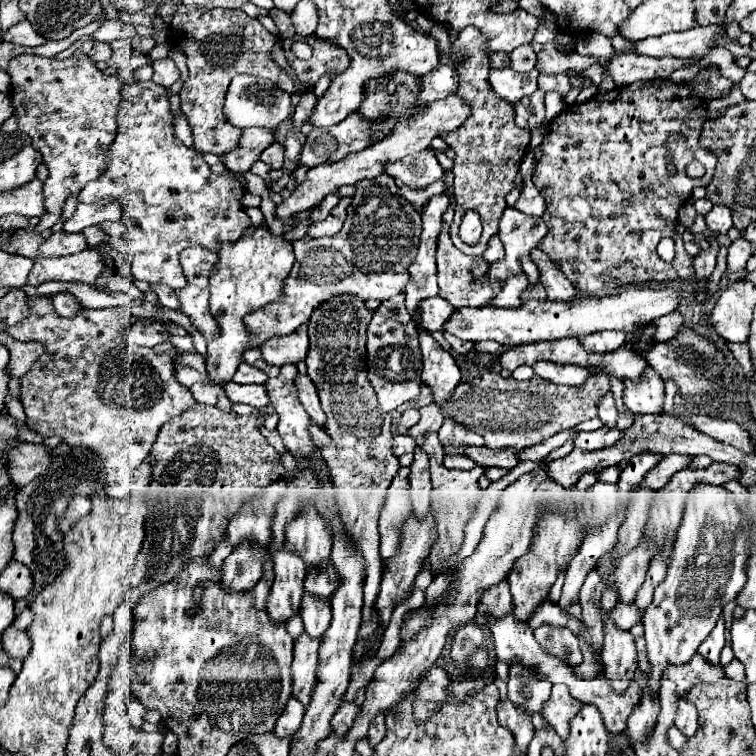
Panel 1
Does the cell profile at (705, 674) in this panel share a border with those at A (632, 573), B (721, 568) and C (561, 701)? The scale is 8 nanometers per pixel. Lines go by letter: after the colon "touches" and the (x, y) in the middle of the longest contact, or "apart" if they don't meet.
A: apart
B: touches (676, 663)
C: apart

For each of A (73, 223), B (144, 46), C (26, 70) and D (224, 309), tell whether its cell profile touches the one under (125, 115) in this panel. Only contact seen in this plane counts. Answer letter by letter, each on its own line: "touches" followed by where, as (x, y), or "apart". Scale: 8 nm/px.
A: touches (106, 201)
B: apart
C: touches (103, 170)
D: touches (229, 242)

